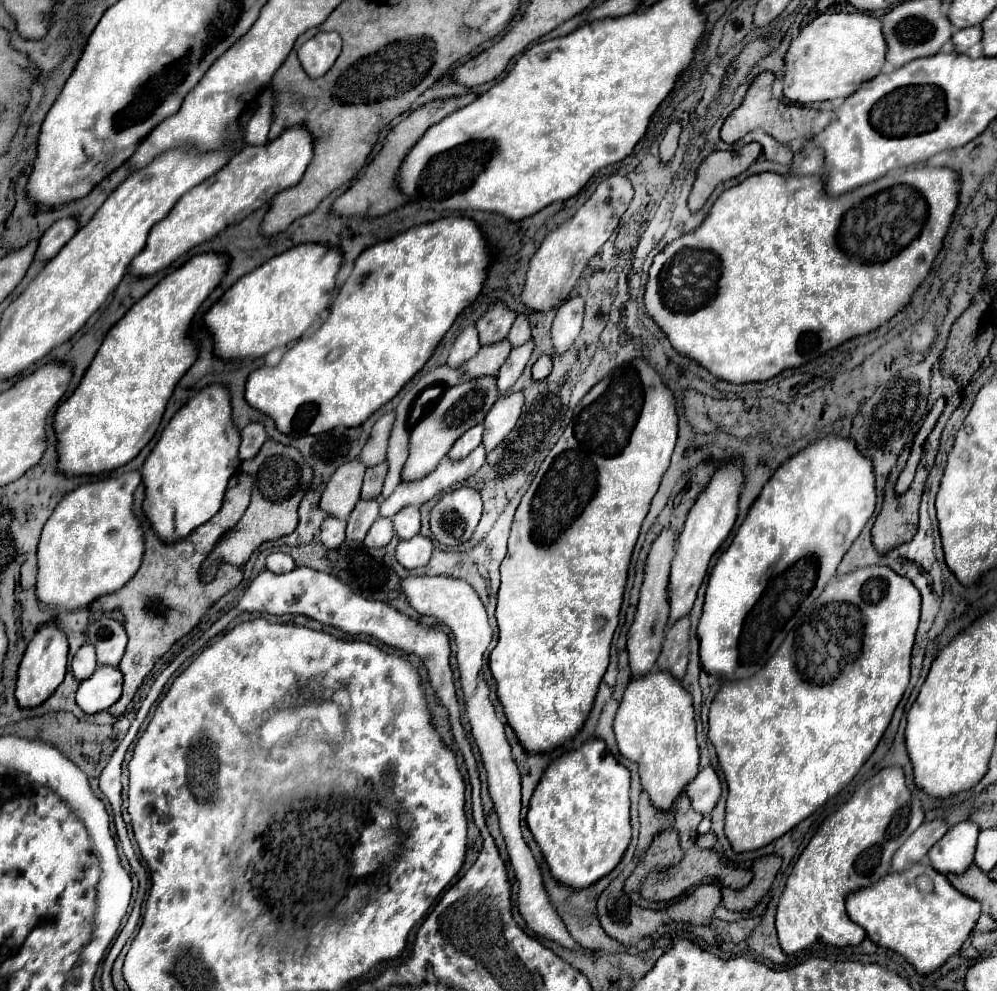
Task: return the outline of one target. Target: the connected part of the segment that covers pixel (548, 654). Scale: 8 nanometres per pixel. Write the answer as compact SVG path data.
M633 361L631 365L623 365L623 367L615 369L613 375L609 375L599 385L595 385L583 397L583 401L575 407L573 421L567 425L565 433L559 437L555 447L549 451L549 455L541 463L531 487L527 489L527 493L523 495L523 499L517 507L517 513L515 513L515 519L511 525L509 549L507 549L505 559L501 561L501 587L499 587L499 595L497 595L497 613L495 613L497 625L499 625L499 643L489 655L489 667L491 667L491 675L497 683L497 697L505 711L507 723L515 731L521 747L531 755L553 751L553 749L573 741L573 737L581 731L581 727L585 725L585 721L593 709L597 687L609 665L609 651L611 651L613 633L619 623L619 609L621 609L621 601L623 601L623 589L625 589L625 581L627 581L627 569L629 569L633 545L637 541L641 523L649 511L649 503L651 503L653 495L657 493L659 481L669 467L669 459L671 459L675 441L677 441L675 399L673 399L673 393L663 385L661 375L643 361Z

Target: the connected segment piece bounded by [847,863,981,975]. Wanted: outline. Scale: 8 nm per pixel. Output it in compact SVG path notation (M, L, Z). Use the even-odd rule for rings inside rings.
M917 863L903 873L889 873L881 883L851 895L847 899L847 915L865 929L875 945L905 957L919 975L929 975L959 953L981 915L981 905L951 887L947 877L933 871L931 865ZM919 875L927 875L933 881L931 893L921 893L917 889L915 879Z

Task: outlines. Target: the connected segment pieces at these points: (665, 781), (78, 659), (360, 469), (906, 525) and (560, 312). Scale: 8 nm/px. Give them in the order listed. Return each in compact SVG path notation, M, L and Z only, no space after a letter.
M665 671L631 679L615 715L619 753L639 765L643 791L659 811L671 811L687 783L699 773L699 747L695 739L691 695Z
M85 643L73 657L73 663L71 663L71 669L73 669L73 675L79 679L79 681L85 681L93 675L93 671L97 669L97 661L95 661L95 651L93 651L93 645L91 643Z
M353 459L343 463L329 479L319 507L337 519L347 519L353 511L355 503L361 497L361 483L365 475L365 463L361 459Z
M899 459L899 467L891 469L891 473L889 473L889 477L887 477L883 505L881 505L881 511L879 511L879 515L877 515L877 519L875 519L875 523L873 523L873 529L871 529L871 543L873 543L873 547L875 547L875 551L877 551L879 555L885 555L889 549L895 549L895 547L899 547L899 545L903 545L903 543L909 543L909 541L915 537L915 533L917 533L919 501L921 501L921 493L923 493L923 483L925 483L927 473L929 473L929 469L931 469L931 461L923 459L923 461L919 463L919 467L917 467L917 473L915 473L915 479L913 479L909 491L907 491L905 495L895 495L895 493L893 493L893 487L895 487L895 481L897 481L897 475L899 475L903 463L905 463L905 461Z
M579 295L569 297L559 305L551 327L551 337L557 353L565 353L573 345L575 337L579 335L581 321L583 321L583 307L585 301Z

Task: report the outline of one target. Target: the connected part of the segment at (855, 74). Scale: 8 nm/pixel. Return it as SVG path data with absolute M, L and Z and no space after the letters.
M867 13L819 15L793 37L785 53L783 95L793 103L817 103L847 97L865 79L873 79L885 63L881 21Z

